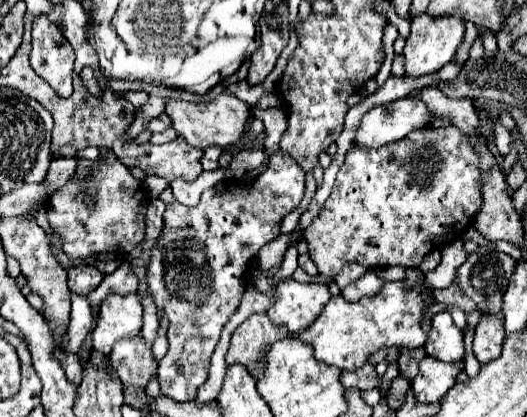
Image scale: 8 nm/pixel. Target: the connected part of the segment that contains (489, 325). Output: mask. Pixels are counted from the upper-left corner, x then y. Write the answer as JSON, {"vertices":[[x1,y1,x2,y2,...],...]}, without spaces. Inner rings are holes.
{"vertices":[[481,313,475,327,473,353,479,363,489,363,501,355,501,345,505,339,503,315,501,313]]}

